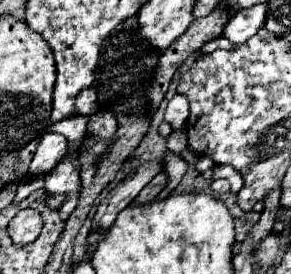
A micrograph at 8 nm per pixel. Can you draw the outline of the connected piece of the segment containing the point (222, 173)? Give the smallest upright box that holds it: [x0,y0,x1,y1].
[214,167,244,193]

